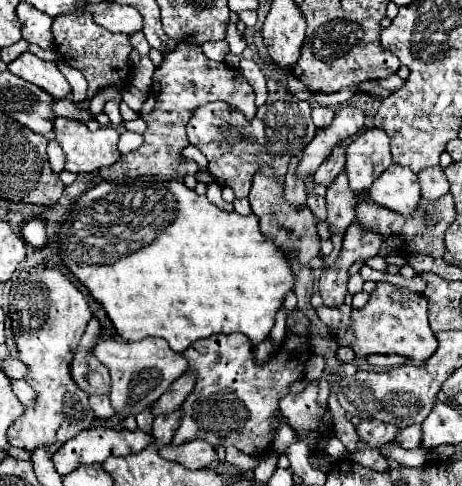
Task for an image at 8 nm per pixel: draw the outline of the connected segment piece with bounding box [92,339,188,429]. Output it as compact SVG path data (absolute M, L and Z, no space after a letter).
M108 339L108 341L100 341L92 349L92 353L110 371L110 377L112 377L110 401L116 409L116 417L108 419L108 423L110 423L110 427L118 427L118 429L120 429L120 421L126 415L130 415L130 413L138 415L142 409L146 409L148 405L158 401L158 397L170 387L170 383L178 375L184 375L188 369L188 361L180 353L174 353L168 347L168 343L162 339L142 339L142 341L134 341L134 343Z

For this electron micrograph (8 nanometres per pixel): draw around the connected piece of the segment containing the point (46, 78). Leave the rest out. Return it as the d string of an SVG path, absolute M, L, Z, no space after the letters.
M22 53L14 63L8 65L8 71L16 77L22 77L24 81L40 87L54 99L64 99L70 93L70 85L66 77L58 71L56 63L42 61L32 53Z

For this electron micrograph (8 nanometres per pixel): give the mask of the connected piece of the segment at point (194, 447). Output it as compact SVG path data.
M192 441L186 445L162 445L158 449L162 459L170 459L176 463L182 463L188 469L212 469L216 467L220 461L216 457L216 451L212 445L206 445L206 441Z

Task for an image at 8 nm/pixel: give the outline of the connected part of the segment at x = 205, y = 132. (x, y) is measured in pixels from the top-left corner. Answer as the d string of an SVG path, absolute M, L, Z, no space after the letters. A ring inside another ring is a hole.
M268 79L266 85L268 85L268 99L258 109L256 117L246 125L246 133L242 141L232 141L228 135L218 135L218 127L210 123L208 105L198 109L198 113L194 113L188 125L190 143L196 145L210 161L208 171L214 175L218 185L234 189L236 199L248 197L252 177L264 165L274 167L276 181L284 185L290 159L302 153L302 149L308 145L308 141L314 137L314 131L316 131L316 125L312 123L312 117L310 117L310 105L306 101L300 101L298 97L294 97L286 89L286 85L282 85L276 79Z

